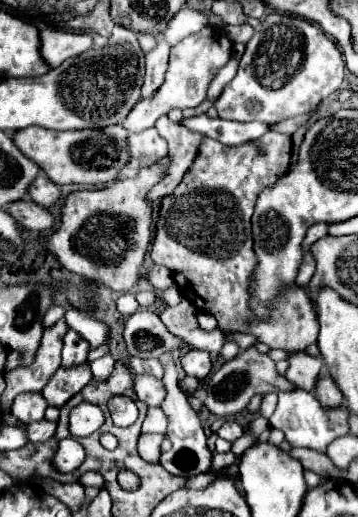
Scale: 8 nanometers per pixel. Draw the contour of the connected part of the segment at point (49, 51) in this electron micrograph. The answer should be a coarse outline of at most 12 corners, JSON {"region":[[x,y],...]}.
{"region":[[39,30],[49,68],[93,46],[87,34]]}

